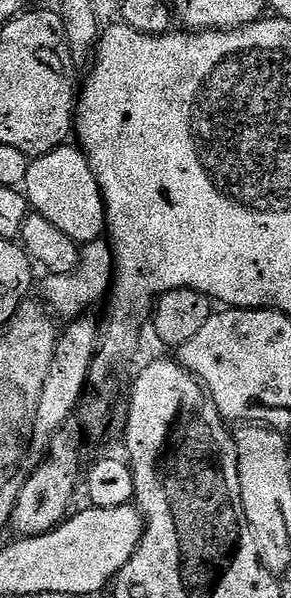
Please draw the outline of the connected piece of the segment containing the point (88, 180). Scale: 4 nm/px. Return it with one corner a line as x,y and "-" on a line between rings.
62,146
51,150
51,154
30,159
23,195
36,215
47,218
47,222
59,226
67,238
84,246
106,235
105,199
85,153
80,147
69,147

